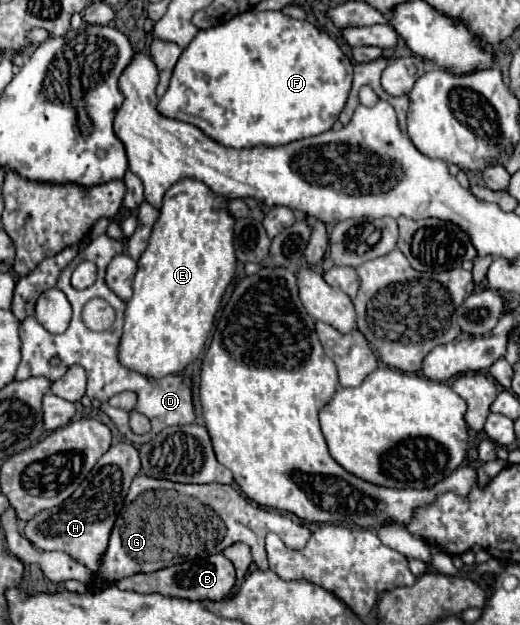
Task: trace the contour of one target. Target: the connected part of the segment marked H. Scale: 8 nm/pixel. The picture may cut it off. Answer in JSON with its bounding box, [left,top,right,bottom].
[25,442,139,572]

